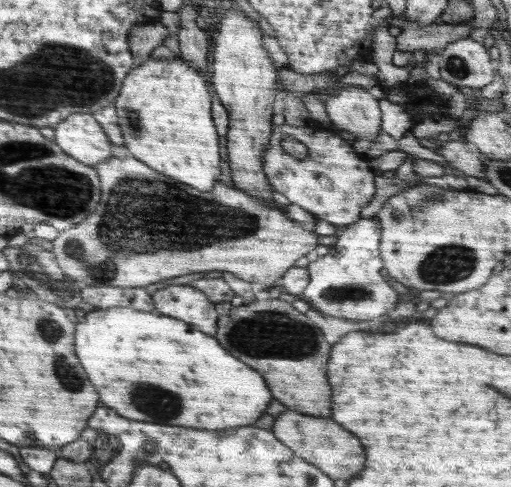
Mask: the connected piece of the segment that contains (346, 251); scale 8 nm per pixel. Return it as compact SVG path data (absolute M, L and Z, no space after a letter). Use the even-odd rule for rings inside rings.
M375 217L363 218L355 224L350 224L339 228L338 240L328 247L329 253L314 262L310 262L307 266L310 277L308 285L301 291L300 297L312 306L318 306L318 311L324 315L339 317L346 322L354 322L360 324L362 322L374 321L374 319L382 319L382 315L387 315L390 311L394 311L399 298L405 293L399 288L391 284L390 279L384 279L378 271L382 269L382 260L380 259L381 251L378 251L378 243L380 235L384 231L380 231L380 223Z

